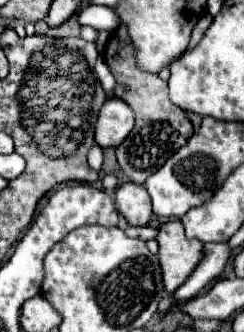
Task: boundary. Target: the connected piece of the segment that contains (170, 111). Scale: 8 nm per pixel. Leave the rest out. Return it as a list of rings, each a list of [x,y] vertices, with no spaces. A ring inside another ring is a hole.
[[[121,24],[117,30],[111,32],[111,38],[103,50],[103,60],[115,76],[115,96],[123,98],[135,112],[135,128],[115,150],[117,162],[135,184],[145,184],[145,180],[193,136],[193,124],[187,118],[187,112],[169,100],[167,82],[161,80],[157,74],[145,72],[137,66],[135,46],[129,38],[127,26]]]

